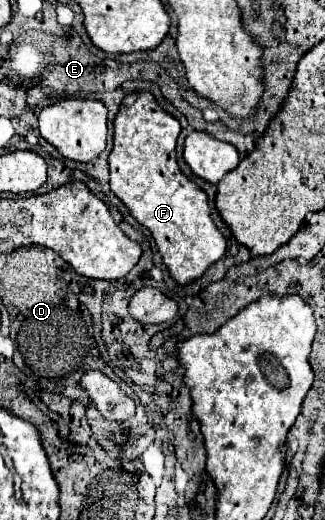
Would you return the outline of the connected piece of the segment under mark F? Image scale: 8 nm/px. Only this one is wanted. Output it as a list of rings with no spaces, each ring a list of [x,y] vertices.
[[[138,90],[128,100],[122,102],[120,112],[114,118],[114,148],[110,152],[108,162],[110,162],[110,190],[124,202],[130,214],[152,232],[162,262],[170,270],[172,278],[178,284],[188,284],[200,278],[208,266],[212,266],[224,256],[226,238],[212,220],[206,192],[198,188],[194,182],[190,182],[178,168],[176,162],[178,134],[180,134],[180,122],[172,114],[164,112],[150,92]]]

